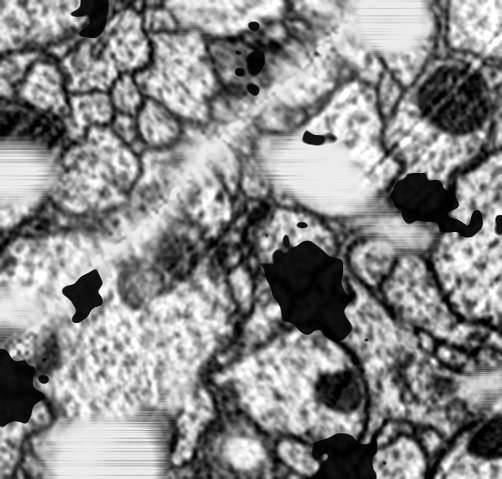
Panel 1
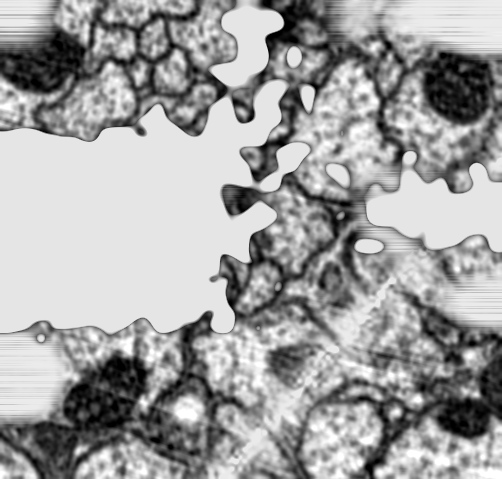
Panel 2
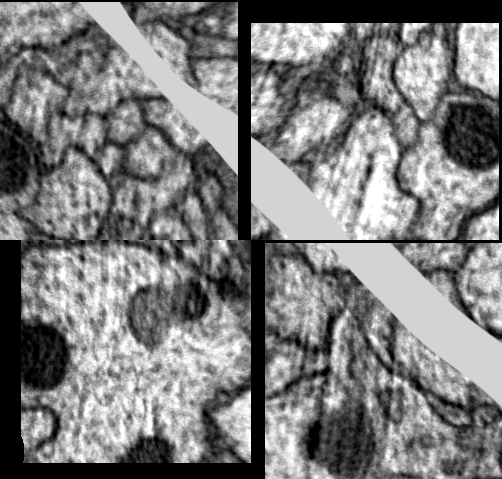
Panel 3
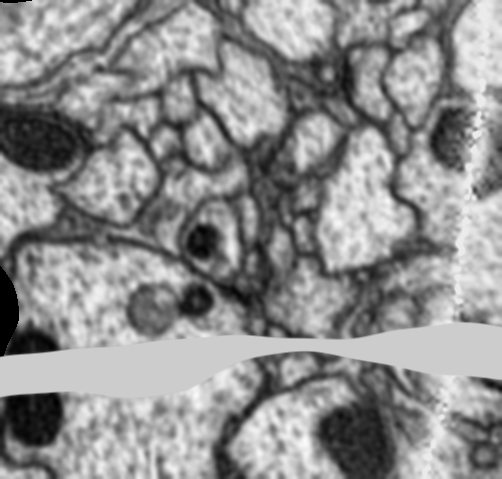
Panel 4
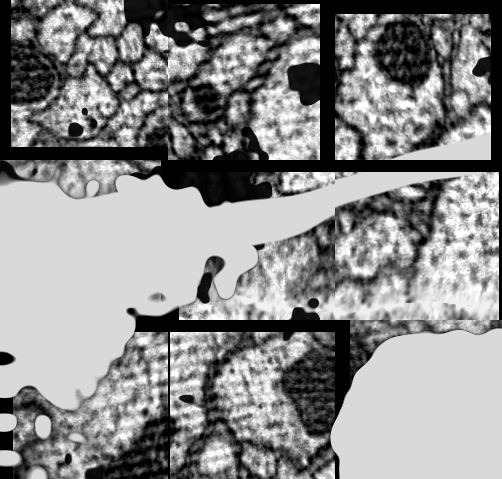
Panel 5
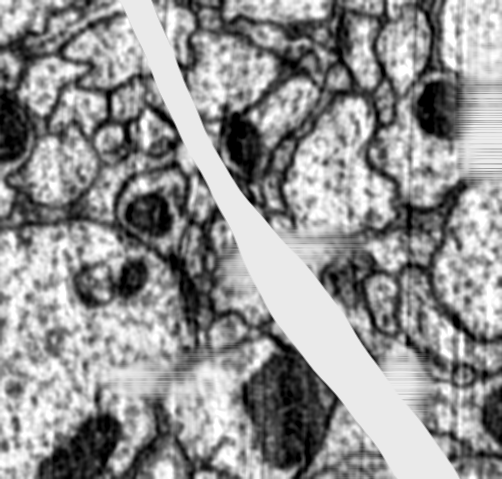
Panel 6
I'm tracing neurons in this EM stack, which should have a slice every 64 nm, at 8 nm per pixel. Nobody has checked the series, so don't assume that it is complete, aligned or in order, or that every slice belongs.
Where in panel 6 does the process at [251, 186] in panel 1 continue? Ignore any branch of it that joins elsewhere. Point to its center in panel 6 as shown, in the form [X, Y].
[224, 232]

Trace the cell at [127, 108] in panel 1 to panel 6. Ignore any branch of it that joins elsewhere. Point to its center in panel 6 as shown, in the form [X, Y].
[127, 103]

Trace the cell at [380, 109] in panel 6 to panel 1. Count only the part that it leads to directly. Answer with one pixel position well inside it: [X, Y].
[389, 91]

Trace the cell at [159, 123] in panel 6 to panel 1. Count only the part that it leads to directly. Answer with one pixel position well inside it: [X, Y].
[157, 123]

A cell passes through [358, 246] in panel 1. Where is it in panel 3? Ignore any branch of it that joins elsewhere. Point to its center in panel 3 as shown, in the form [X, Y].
[379, 324]

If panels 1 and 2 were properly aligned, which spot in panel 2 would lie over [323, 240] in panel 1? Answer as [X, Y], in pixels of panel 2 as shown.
[318, 222]

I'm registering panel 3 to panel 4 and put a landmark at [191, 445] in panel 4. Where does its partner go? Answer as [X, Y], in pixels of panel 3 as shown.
[185, 402]

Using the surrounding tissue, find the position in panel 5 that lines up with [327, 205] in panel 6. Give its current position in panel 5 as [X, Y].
[294, 152]

